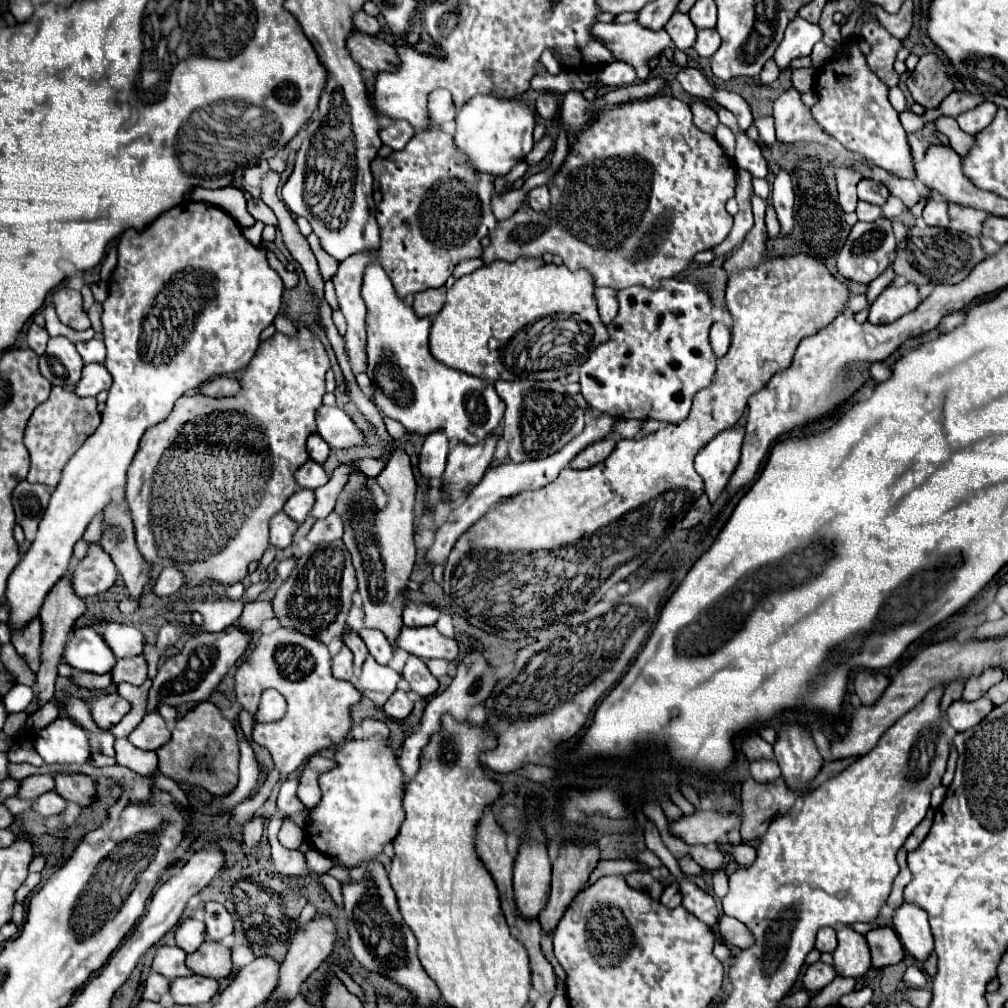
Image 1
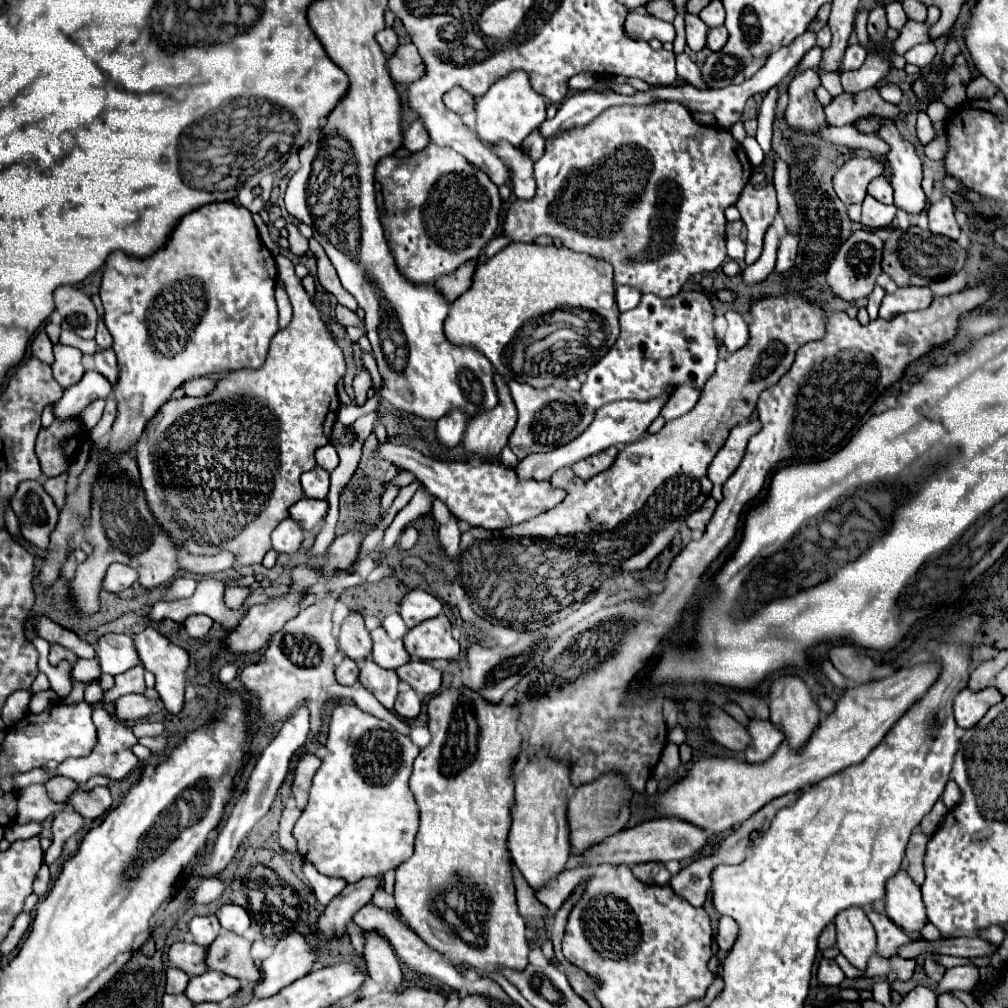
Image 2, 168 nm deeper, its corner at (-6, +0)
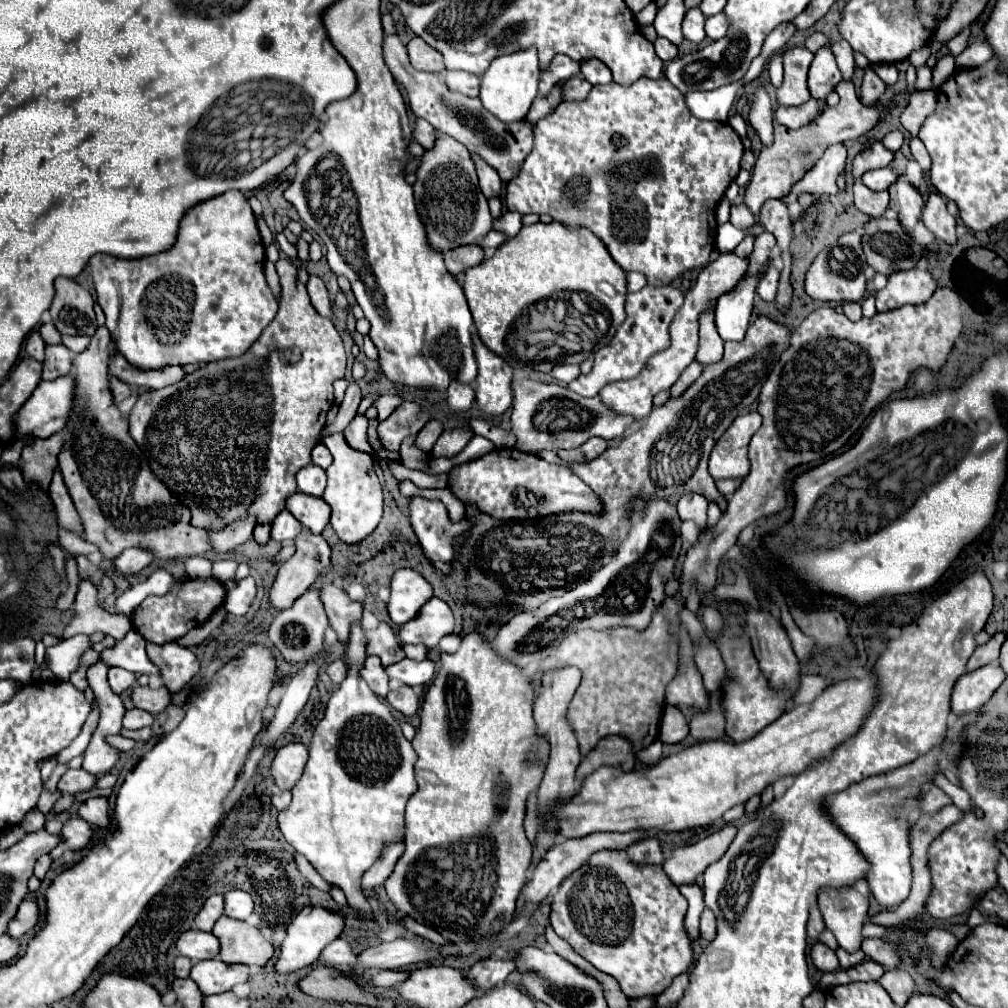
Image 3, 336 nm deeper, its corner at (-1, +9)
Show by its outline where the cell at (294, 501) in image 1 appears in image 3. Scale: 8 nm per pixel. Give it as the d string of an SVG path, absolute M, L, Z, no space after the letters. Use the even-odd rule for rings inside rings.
M299 491L287 499L287 509L303 527L311 529L315 535L319 535L327 527L331 517L331 509L327 507L323 497L311 497Z

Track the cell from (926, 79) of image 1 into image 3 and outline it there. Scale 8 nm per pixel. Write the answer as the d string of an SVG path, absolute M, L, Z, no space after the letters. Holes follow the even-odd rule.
M965 29L955 39L951 39L951 53L953 55L961 55L963 53L963 49L967 47L967 37L969 37L969 29Z

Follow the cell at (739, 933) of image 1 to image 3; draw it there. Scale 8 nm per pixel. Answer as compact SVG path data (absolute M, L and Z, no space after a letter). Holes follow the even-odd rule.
M705 909L701 915L701 937L711 941L711 939L715 939L715 931L717 931L715 913L711 909Z

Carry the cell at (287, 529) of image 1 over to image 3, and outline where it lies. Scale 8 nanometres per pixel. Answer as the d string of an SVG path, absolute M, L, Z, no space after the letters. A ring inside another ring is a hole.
M283 509L271 523L271 539L275 541L295 539L299 531L301 531L301 523L287 509Z

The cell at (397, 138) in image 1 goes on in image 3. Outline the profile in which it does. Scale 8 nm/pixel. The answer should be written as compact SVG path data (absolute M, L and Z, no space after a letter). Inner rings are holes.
M417 119L415 129L413 129L413 139L417 143L421 143L425 149L431 149L433 141L435 141L435 129L433 129L433 125L427 123L425 119Z

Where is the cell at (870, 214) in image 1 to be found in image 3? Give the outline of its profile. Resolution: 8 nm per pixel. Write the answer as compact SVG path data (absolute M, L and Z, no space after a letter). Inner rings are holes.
M855 181L853 193L855 193L855 207L861 213L869 215L869 219L883 217L887 205L889 205L889 193L887 191L871 191L861 181Z

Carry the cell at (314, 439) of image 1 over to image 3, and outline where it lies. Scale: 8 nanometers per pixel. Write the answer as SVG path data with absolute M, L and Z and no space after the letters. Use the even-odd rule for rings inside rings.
M317 443L313 447L313 463L319 465L319 467L323 467L323 469L327 469L331 465L331 461L333 461L333 457L331 457L329 449L323 443Z

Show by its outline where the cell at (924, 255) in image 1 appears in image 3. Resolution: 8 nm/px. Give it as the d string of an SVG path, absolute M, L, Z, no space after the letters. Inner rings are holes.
M883 217L871 219L867 223L863 251L867 255L867 263L883 275L913 269L915 259L927 255L927 249L915 243L915 239L903 229L899 221L889 221Z

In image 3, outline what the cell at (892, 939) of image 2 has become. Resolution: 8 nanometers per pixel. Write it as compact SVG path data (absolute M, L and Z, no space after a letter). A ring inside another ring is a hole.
M867 937L863 941L863 953L877 961L879 965L883 965L885 969L895 969L901 965L901 953L899 953L899 945L885 941L883 937Z

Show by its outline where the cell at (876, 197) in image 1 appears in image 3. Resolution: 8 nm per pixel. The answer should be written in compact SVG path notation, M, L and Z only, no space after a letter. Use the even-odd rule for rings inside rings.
M883 167L883 169L873 169L873 171L867 171L863 175L863 183L873 189L873 191L883 191L887 189L891 183L897 181L897 175L893 173L891 167Z

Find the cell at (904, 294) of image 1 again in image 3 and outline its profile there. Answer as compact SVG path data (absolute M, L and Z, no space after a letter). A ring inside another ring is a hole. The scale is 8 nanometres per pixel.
M925 269L895 271L885 289L877 291L877 311L891 311L903 305L925 303L937 289L931 273Z

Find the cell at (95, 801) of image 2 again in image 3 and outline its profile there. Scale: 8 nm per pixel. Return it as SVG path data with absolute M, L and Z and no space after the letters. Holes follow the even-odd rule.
M91 797L81 803L79 807L79 817L83 817L87 823L93 823L97 827L107 827L109 825L109 805L105 797Z

